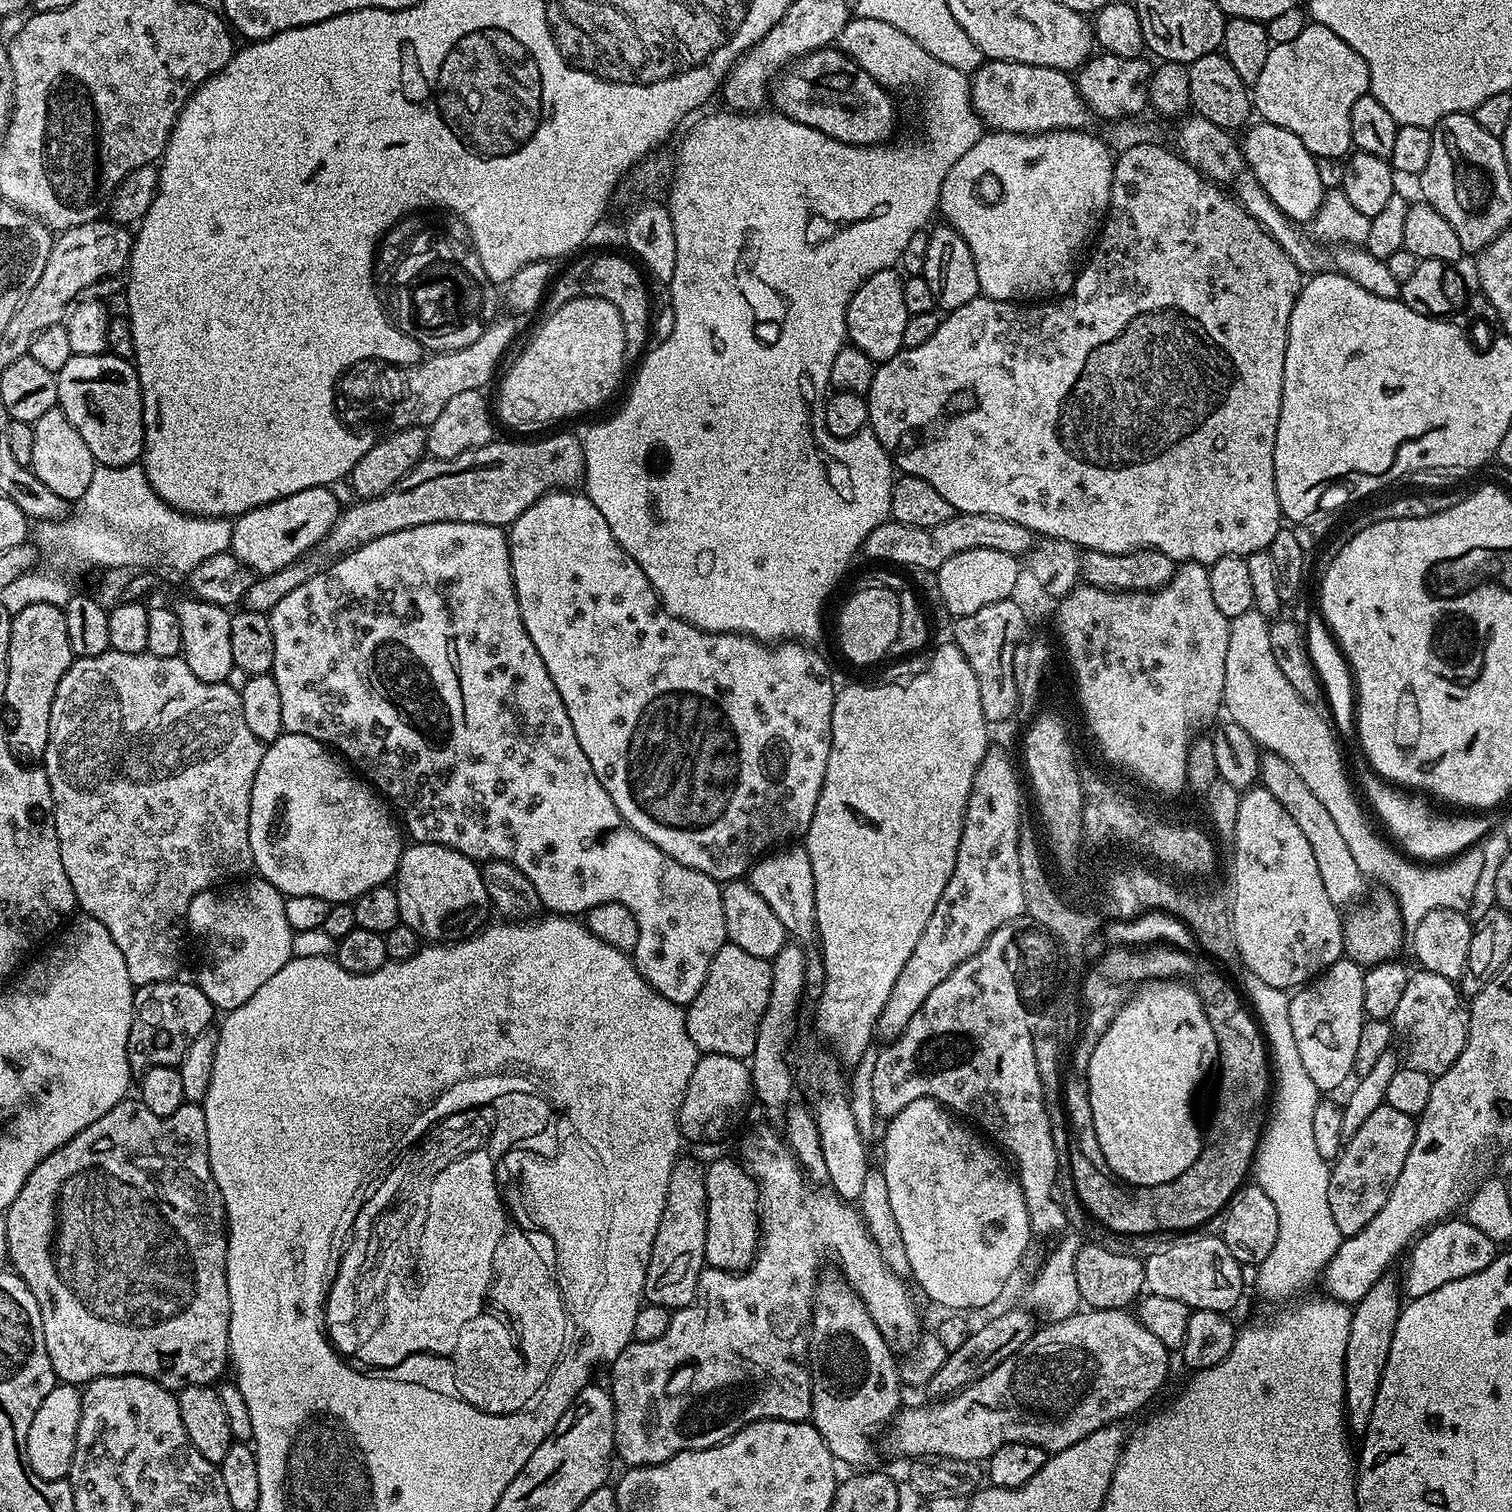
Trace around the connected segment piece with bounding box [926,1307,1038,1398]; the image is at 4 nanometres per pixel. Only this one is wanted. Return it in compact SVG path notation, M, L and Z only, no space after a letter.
M1023 1307L1012 1308L993 1320L988 1320L980 1329L969 1331L966 1342L958 1346L958 1350L948 1353L942 1362L938 1374L930 1378L926 1385L926 1391L932 1398L947 1398L957 1392L961 1392L968 1384L972 1384L980 1376L990 1374L994 1366L998 1366L1010 1354L1014 1354L1027 1340L1033 1336L1038 1327L1034 1322L1033 1313Z

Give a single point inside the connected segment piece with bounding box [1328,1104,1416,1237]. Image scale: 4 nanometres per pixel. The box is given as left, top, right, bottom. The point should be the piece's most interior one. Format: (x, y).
(1360, 1180)

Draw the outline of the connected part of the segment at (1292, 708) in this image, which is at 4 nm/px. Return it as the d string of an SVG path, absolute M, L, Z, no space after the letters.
M1255 610L1238 614L1238 618L1229 623L1230 642L1226 646L1223 707L1232 715L1229 716L1231 723L1242 726L1242 730L1246 730L1246 734L1250 734L1258 746L1286 758L1286 762L1298 770L1298 778L1310 786L1318 802L1322 802L1322 806L1326 806L1326 811L1333 816L1342 838L1346 838L1350 855L1354 862L1358 862L1358 870L1369 881L1377 880L1392 891L1391 899L1400 909L1405 929L1416 928L1418 922L1430 914L1430 910L1467 913L1480 888L1480 879L1486 876L1483 847L1471 847L1435 866L1425 866L1409 858L1399 847L1388 848L1389 841L1384 841L1378 833L1372 832L1372 824L1364 813L1365 805L1360 796L1356 797L1348 781L1344 756L1336 745L1338 736L1333 725L1327 719L1324 721L1316 713L1317 709L1307 704L1298 690L1290 686L1286 674L1278 670L1278 662L1274 662L1274 650L1270 650L1268 626L1266 617Z

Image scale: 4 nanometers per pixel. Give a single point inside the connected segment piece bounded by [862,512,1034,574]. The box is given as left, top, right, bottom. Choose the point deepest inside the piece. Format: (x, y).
(930, 548)

